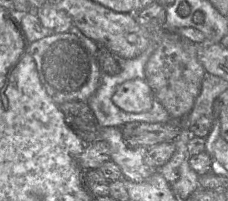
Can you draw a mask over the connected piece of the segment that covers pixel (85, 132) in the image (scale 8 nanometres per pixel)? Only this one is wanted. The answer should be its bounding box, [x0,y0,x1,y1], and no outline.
[58,101,101,145]

